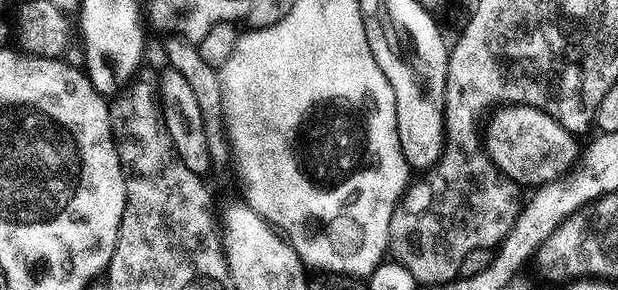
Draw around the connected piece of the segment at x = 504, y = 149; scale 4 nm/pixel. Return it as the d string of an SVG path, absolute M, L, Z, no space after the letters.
M505 105L500 110L497 120L489 127L493 135L486 139L484 136L483 151L502 175L506 175L518 186L538 187L570 170L571 160L575 157L577 159L581 151L576 141L578 138L572 132L566 130L555 118L533 106Z

